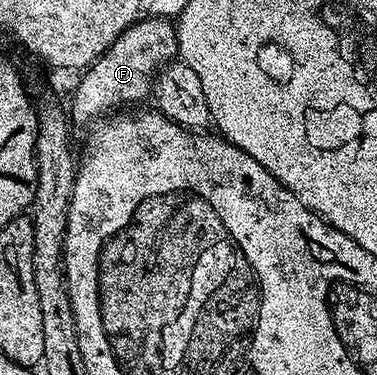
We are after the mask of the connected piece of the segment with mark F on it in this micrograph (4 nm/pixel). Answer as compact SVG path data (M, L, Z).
M150 16L124 30L122 36L83 74L72 98L71 119L91 123L113 110L141 103L154 88L156 74L178 55L177 25L166 16Z

